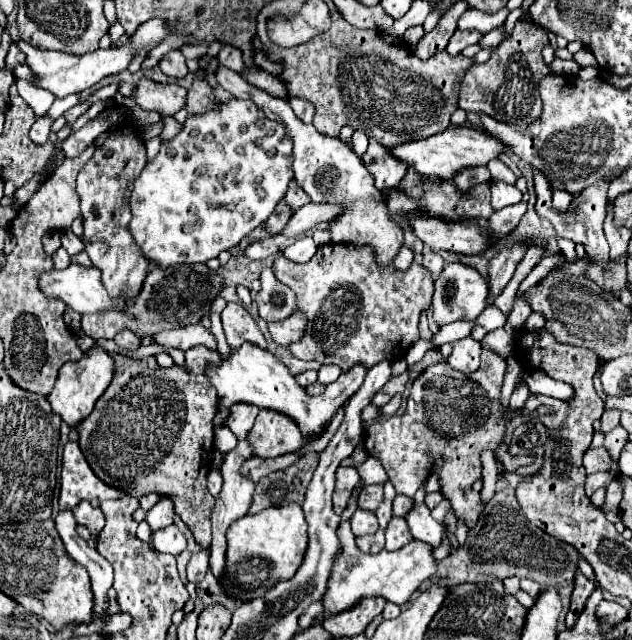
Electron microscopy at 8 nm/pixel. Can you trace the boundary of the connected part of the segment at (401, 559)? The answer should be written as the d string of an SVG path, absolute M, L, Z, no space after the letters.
M347 521L339 523L339 541L343 545L343 555L337 559L331 579L329 579L329 587L327 593L323 595L323 603L325 603L325 613L319 615L313 623L323 621L327 615L331 613L339 613L345 611L349 607L353 607L357 601L361 601L363 597L385 597L391 603L403 605L409 601L409 597L419 589L419 585L427 579L431 579L437 573L437 561L435 561L435 547L427 545L425 541L411 541L405 547L397 549L397 551L379 551L375 555L367 555L361 553L355 545L355 535L349 529Z

